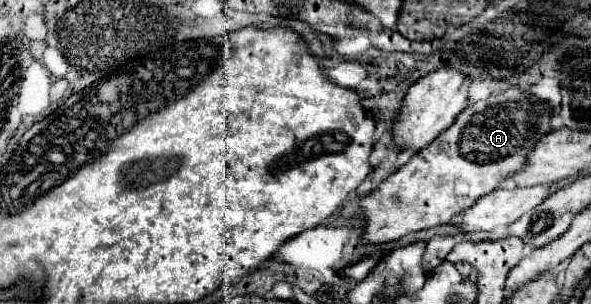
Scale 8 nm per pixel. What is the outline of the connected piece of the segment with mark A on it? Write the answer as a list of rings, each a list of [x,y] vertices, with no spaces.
[[[518,85],[464,109],[452,127],[362,199],[360,205],[368,219],[362,241],[384,243],[410,231],[450,223],[526,165],[526,155],[534,149],[534,143],[552,131],[552,117],[554,111],[546,101],[524,93]]]

